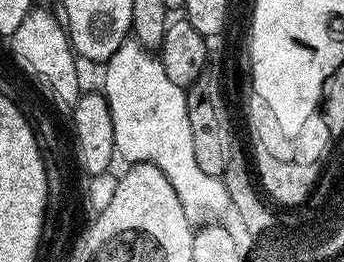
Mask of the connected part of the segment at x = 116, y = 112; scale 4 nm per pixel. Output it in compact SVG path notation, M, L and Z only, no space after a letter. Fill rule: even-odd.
M125 41L116 53L110 56L103 64L104 70L104 87L102 86L102 94L106 97L106 101L110 105L110 117L114 121L114 145L116 146L117 156L122 160L125 159L125 164L133 163L153 163L158 169L162 169L166 173L166 177L170 181L170 185L174 185L174 193L178 195L178 201L182 203L182 209L186 213L186 217L194 225L207 225L213 221L219 220L219 215L229 214L230 204L226 191L226 185L223 178L207 175L202 173L202 168L198 165L198 157L194 157L194 141L188 136L188 97L185 88L174 85L174 81L170 81L170 77L166 77L166 69L162 69L159 58L144 44L137 41Z

